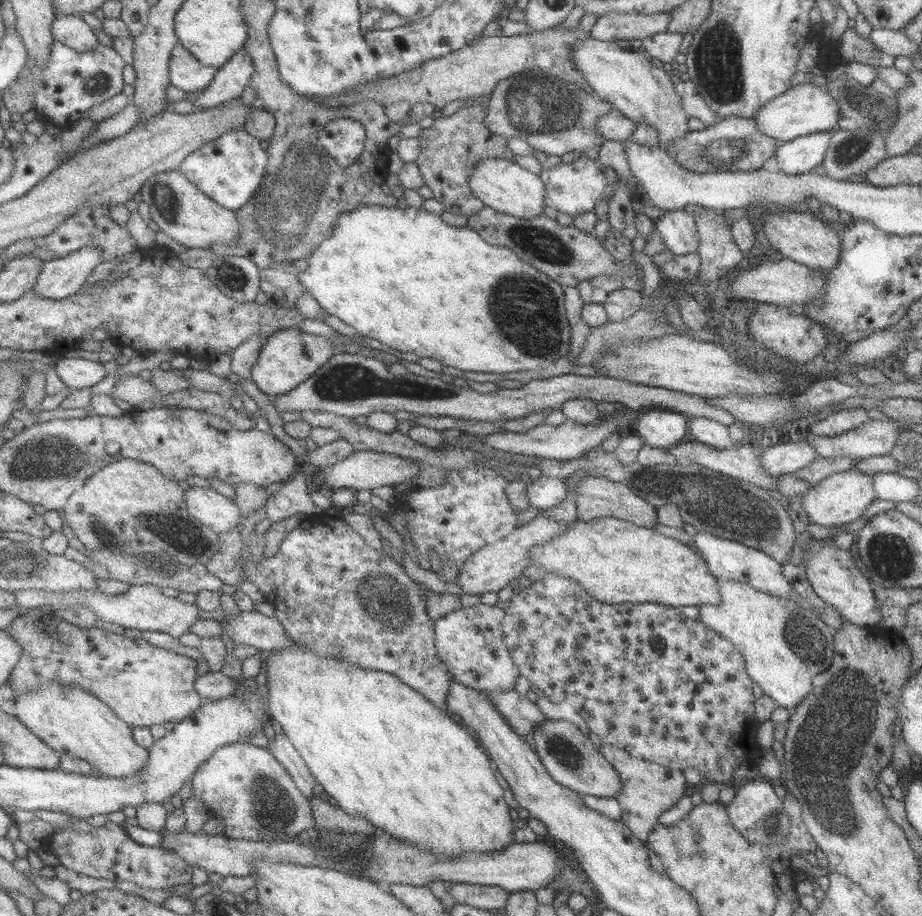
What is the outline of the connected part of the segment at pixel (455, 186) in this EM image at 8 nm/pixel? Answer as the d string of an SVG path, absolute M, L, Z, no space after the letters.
M474 102L471 106L462 106L449 116L441 115L434 118L433 124L424 128L417 136L419 153L414 162L424 182L427 182L427 186L432 190L432 198L437 200L447 212L465 216L475 214L484 204L475 198L466 182L473 165L484 158L511 161L514 155L507 149L507 140L504 137L489 132L489 129L483 126L482 120L486 110L485 103L478 105L478 102Z

